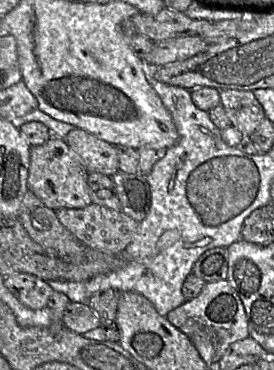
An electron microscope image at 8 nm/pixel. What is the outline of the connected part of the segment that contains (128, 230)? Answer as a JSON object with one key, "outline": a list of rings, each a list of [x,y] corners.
{"outline":[[[91,203],[84,208],[60,208],[55,210],[60,223],[88,248],[111,254],[122,253],[133,241],[139,230],[139,222],[122,211]]]}

